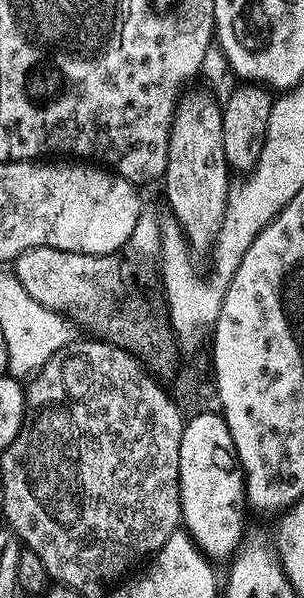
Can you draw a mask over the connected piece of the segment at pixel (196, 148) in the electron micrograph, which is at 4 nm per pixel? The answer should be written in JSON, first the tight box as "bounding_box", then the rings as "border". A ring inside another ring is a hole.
{"bounding_box":[163,90,231,256],"border":[[[192,90],[182,94],[177,103],[163,185],[169,212],[181,225],[190,251],[200,256],[208,255],[221,235],[221,225],[229,203],[231,171],[227,164],[227,152],[223,152],[222,103],[216,102],[212,93],[209,95],[201,90]]]}

